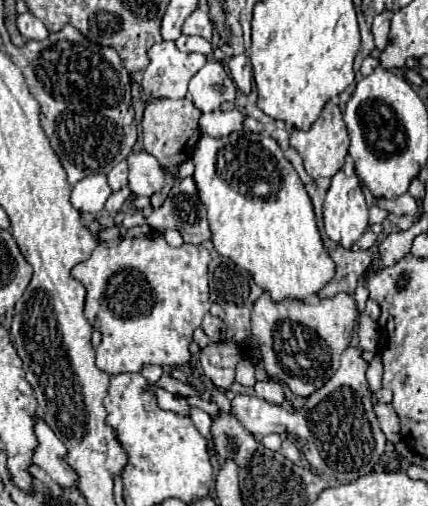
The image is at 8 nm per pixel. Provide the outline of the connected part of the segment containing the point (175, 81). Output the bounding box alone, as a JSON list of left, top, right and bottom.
[142,42,206,98]

